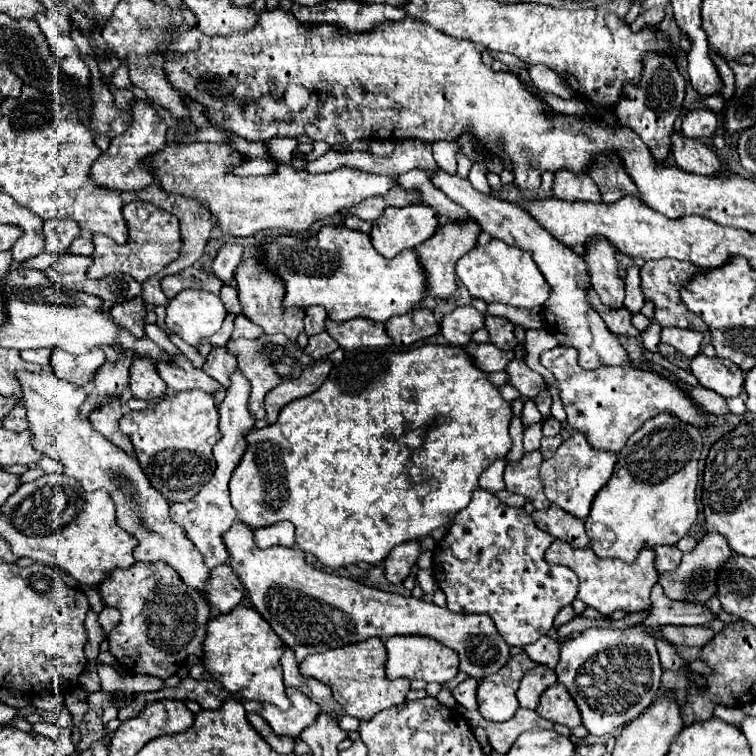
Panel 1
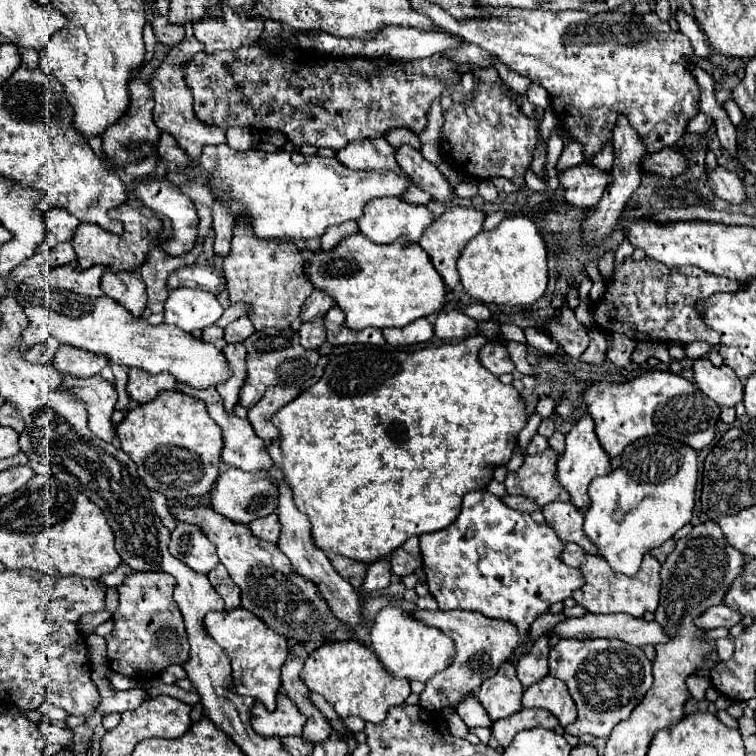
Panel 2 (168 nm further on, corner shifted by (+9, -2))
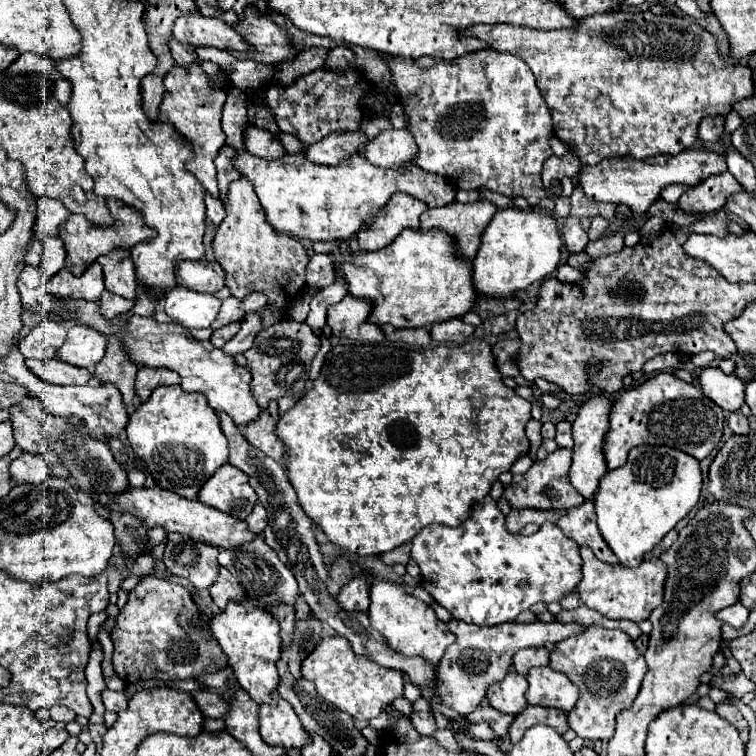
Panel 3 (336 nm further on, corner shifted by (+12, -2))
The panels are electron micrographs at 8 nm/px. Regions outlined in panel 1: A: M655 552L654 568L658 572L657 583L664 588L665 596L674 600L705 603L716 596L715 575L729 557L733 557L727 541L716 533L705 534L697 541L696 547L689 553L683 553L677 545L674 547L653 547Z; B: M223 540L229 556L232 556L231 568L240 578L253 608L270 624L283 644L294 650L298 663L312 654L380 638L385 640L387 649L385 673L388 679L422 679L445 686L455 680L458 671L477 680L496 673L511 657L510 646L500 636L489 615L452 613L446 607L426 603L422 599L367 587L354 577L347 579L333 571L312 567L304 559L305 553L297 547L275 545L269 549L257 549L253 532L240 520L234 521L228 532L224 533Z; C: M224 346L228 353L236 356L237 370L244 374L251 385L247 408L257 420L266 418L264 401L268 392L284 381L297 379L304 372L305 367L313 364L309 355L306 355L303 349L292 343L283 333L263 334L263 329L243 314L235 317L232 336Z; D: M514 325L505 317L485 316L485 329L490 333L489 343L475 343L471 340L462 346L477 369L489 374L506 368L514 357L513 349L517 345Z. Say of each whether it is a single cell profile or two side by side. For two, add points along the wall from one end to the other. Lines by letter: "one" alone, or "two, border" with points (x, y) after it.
A: two, border (683, 553), (679, 564), (675, 568), (659, 575)
B: two, border (385, 640), (389, 636), (394, 635), (421, 635), (437, 640), (457, 654), (459, 670)
C: two, border (263, 335), (251, 339), (245, 337), (231, 338)
D: two, border (489, 341), (502, 351), (512, 350)

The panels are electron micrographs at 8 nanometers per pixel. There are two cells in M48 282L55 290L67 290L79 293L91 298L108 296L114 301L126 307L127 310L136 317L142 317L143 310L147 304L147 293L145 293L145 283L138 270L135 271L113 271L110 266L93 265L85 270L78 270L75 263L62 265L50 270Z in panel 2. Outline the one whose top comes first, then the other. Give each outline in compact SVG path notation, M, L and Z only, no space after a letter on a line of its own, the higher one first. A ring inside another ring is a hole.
M75 263L62 265L50 270L48 282L55 290L67 290L91 298L102 297L104 292L100 287L100 280L104 273L104 266L93 265L85 270L78 270Z
M104 266L100 287L104 296L126 307L134 318L142 317L148 297L145 293L146 285L138 270L116 272L110 266Z

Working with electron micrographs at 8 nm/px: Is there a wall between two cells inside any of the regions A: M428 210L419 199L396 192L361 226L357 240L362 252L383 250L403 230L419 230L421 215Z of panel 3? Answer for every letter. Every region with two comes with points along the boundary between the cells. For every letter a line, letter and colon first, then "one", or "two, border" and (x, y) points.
A: one

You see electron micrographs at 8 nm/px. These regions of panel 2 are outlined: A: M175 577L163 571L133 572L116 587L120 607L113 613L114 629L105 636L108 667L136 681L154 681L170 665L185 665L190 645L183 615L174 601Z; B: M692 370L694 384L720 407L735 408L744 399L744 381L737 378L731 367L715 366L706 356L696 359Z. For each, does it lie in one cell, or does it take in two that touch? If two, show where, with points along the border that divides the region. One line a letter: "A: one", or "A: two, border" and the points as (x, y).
A: one
B: one

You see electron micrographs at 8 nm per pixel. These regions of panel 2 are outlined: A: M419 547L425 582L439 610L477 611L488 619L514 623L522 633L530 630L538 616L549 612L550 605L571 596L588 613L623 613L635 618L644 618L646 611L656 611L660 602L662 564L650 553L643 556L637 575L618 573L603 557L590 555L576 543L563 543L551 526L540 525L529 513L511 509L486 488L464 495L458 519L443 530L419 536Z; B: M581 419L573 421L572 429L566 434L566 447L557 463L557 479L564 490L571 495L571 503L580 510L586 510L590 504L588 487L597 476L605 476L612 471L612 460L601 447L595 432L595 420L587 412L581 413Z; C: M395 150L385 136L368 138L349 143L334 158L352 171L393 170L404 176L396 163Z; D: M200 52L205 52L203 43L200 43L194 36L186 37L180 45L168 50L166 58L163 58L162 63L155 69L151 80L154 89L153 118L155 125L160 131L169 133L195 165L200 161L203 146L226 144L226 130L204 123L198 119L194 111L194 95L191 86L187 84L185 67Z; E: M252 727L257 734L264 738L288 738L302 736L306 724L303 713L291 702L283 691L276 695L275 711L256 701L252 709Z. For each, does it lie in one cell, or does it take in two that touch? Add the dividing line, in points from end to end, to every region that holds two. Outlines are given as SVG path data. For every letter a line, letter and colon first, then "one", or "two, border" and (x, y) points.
A: two, border (566, 544), (561, 559), (569, 565), (577, 566), (585, 581), (572, 596)
B: one
C: one
D: one
E: one

